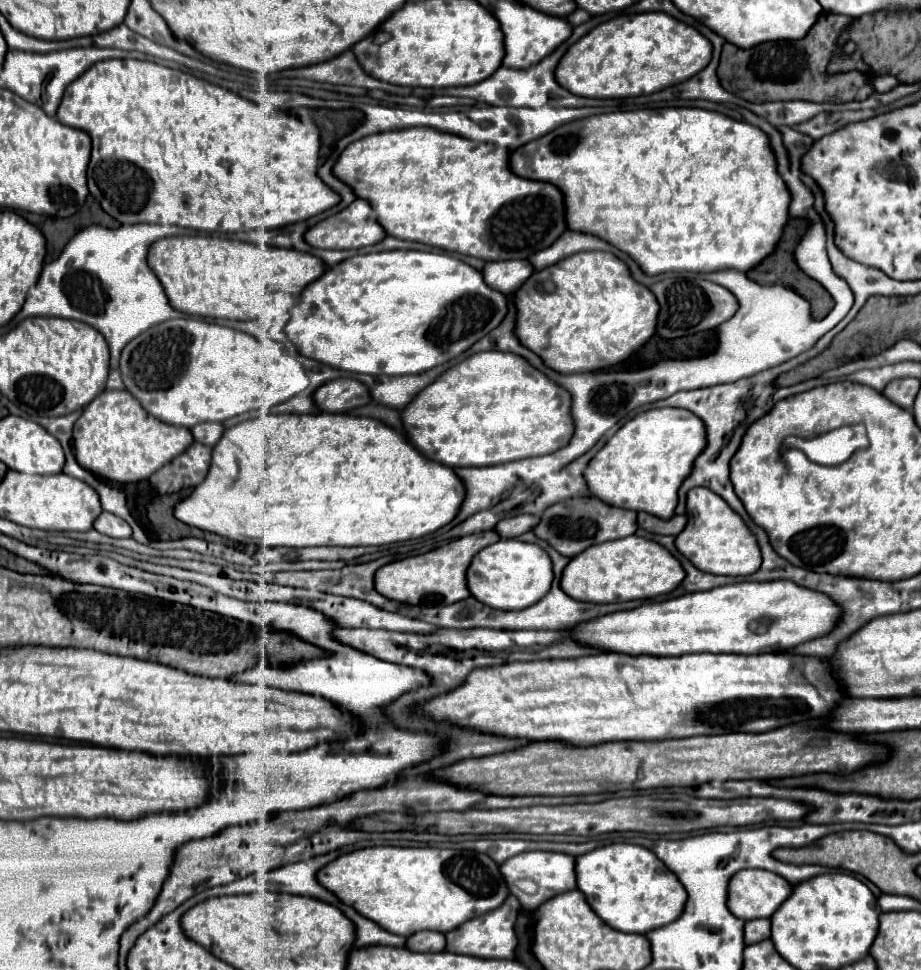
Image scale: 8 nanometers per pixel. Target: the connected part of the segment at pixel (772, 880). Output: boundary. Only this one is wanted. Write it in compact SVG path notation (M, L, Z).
M740 870L728 884L728 908L740 920L770 918L792 894L792 884L768 870Z

